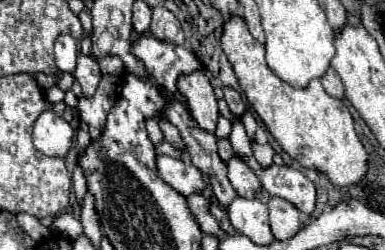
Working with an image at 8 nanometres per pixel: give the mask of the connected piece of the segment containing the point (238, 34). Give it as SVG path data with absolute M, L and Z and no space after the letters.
M231 17L225 23L223 51L231 61L239 85L247 95L251 107L259 113L281 149L297 159L303 167L321 171L337 187L359 185L369 169L369 153L359 141L353 125L353 117L345 103L325 93L319 79L313 79L307 89L295 89L281 81L265 63L265 47L251 37L241 17Z

